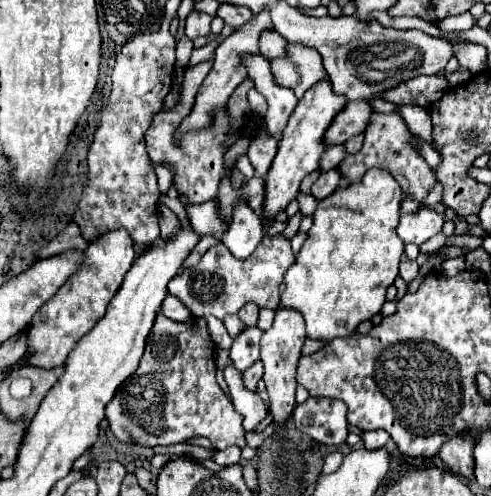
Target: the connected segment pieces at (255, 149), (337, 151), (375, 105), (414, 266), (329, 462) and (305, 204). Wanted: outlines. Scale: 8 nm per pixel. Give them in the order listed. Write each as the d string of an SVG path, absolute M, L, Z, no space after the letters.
M268 132L258 134L250 142L246 156L250 158L250 162L252 162L258 178L266 176L266 172L268 172L272 160L274 160L274 156L276 156L276 150L278 150L278 140L274 136L270 136Z
M330 146L324 150L322 158L320 158L320 164L318 164L318 170L320 172L328 172L332 168L338 168L338 164L344 160L346 156L346 150L344 146Z
M381 97L370 99L370 103L372 105L373 111L376 113L390 113L397 108L396 104L386 102Z
M404 261L401 262L399 265L399 276L402 277L402 279L406 283L412 282L419 274L419 265L416 263L416 261Z
M332 452L332 454L328 454L326 456L326 460L324 460L324 468L322 468L322 474L332 474L340 464L342 464L342 454L340 452Z
M300 194L298 196L298 204L300 204L300 212L302 212L302 216L312 216L314 214L314 210L316 210L316 200L308 194Z

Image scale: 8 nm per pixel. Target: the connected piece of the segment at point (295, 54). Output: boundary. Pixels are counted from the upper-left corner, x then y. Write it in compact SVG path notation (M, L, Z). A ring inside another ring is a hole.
M288 44L288 56L284 56L284 60L272 60L270 68L276 84L292 88L298 98L316 82L328 80L322 56L302 44Z

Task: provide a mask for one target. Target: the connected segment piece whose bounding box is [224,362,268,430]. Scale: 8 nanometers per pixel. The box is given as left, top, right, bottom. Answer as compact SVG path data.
M228 362L226 370L224 370L224 378L228 382L232 404L234 404L236 412L240 412L244 416L244 422L242 422L244 430L254 430L268 414L264 400L258 396L258 392L250 392L244 388L242 374L232 366L232 362Z

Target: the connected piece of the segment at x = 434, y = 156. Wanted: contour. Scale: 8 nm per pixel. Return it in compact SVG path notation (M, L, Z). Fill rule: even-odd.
M416 136L416 146L422 148L422 156L426 158L426 164L428 164L430 168L436 168L436 166L440 164L440 156L438 156L438 152L436 152L428 142L424 142L424 140L420 140L420 138Z

